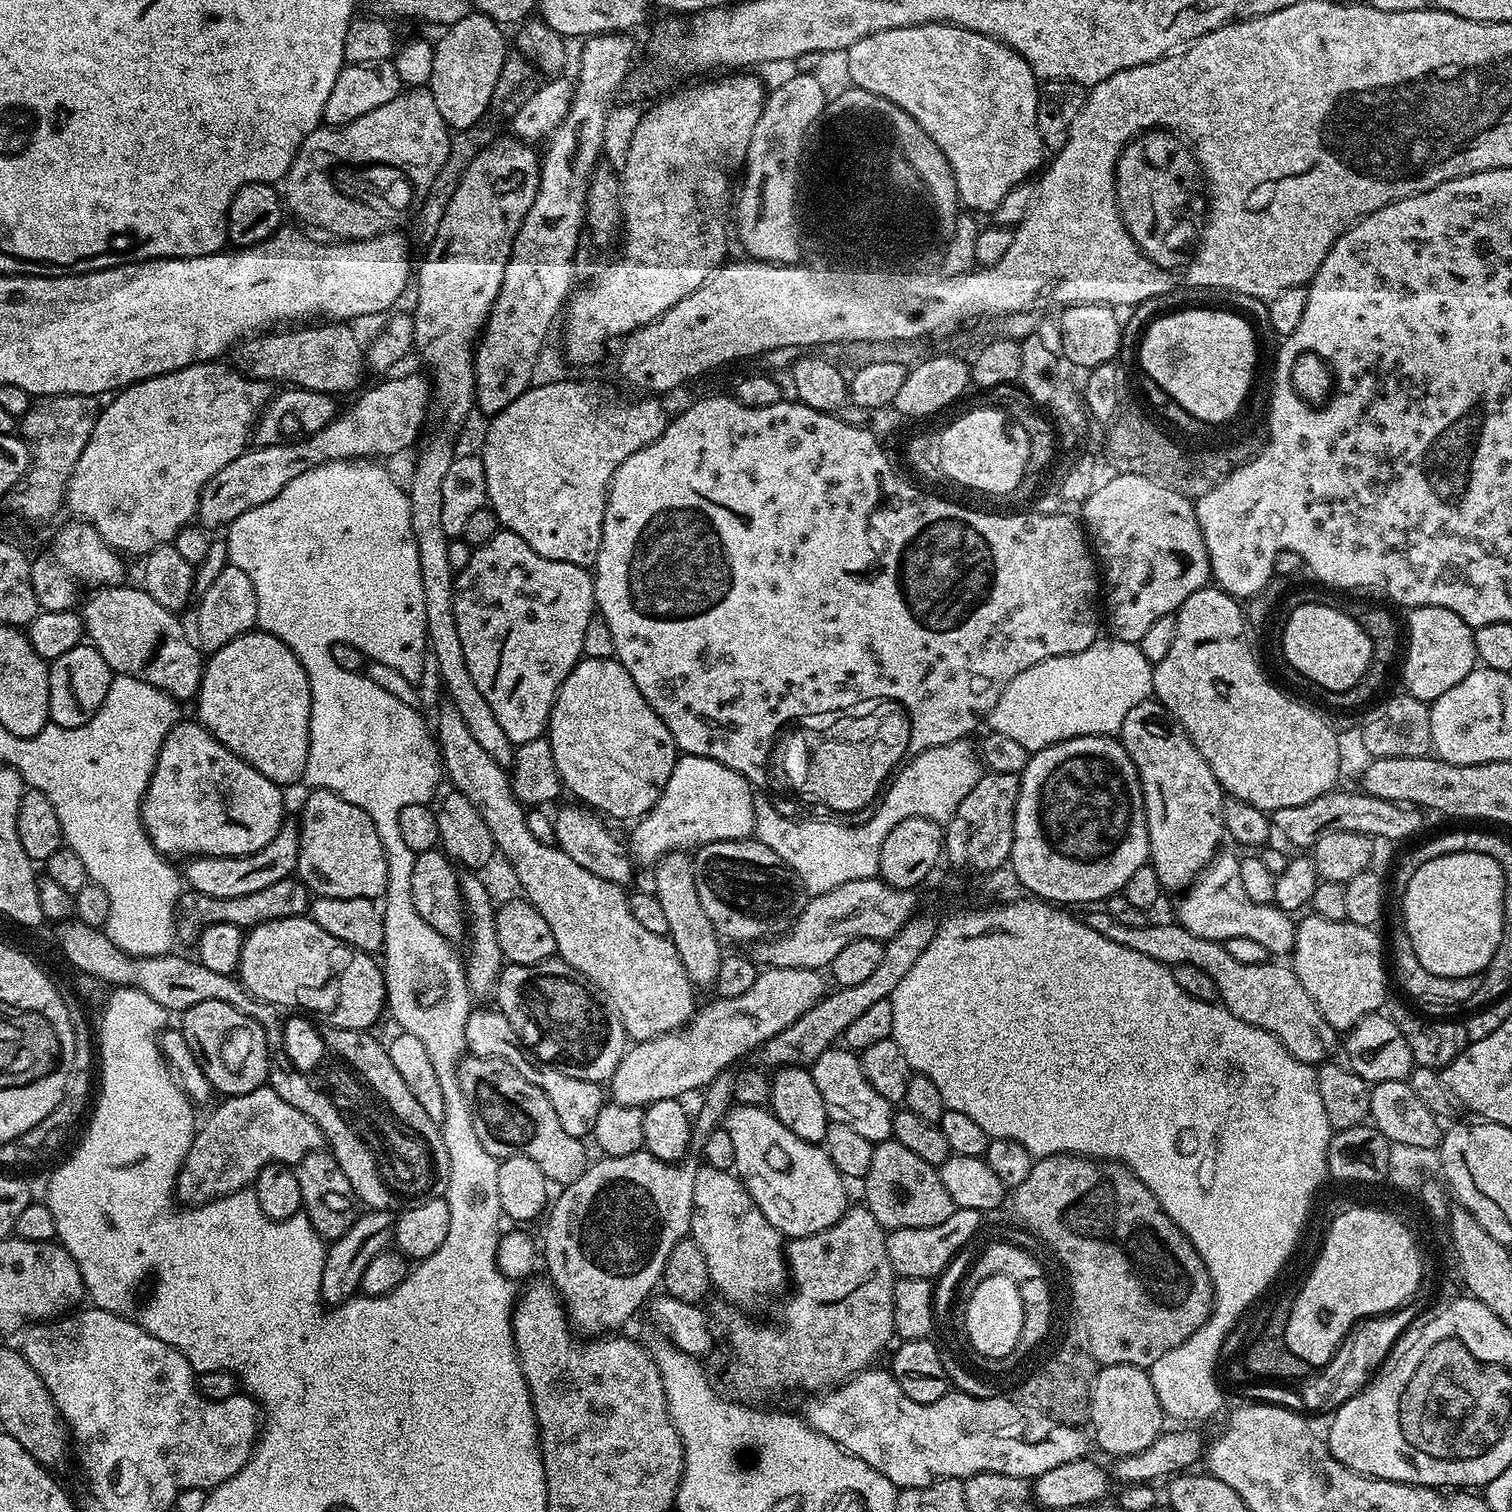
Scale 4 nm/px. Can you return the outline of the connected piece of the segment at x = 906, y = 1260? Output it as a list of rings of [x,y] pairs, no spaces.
[[[956,1208],[946,1222],[921,1228],[893,1228],[887,1233],[888,1257],[897,1277],[922,1278],[935,1281],[948,1271],[949,1264],[959,1252],[973,1243],[972,1235],[980,1228],[982,1213],[969,1208]]]

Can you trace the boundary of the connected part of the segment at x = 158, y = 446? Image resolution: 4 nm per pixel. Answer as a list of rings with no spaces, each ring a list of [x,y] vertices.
[[[205,362],[202,364],[191,364],[177,372],[167,372],[161,376],[151,376],[148,380],[140,380],[137,384],[129,384],[127,388],[115,393],[107,405],[101,407],[100,416],[96,420],[94,430],[90,434],[90,442],[86,442],[86,450],[82,450],[82,458],[74,466],[74,470],[68,479],[68,490],[66,493],[66,508],[72,511],[71,515],[77,520],[83,520],[86,524],[92,524],[94,530],[104,540],[109,548],[116,549],[125,557],[137,556],[143,558],[149,552],[153,552],[158,546],[173,543],[176,535],[182,529],[193,523],[200,507],[200,492],[222,470],[222,466],[230,466],[234,458],[238,458],[249,447],[254,436],[256,422],[260,418],[264,407],[270,399],[269,385],[263,380],[254,380],[244,375],[235,367],[223,368],[220,362]]]

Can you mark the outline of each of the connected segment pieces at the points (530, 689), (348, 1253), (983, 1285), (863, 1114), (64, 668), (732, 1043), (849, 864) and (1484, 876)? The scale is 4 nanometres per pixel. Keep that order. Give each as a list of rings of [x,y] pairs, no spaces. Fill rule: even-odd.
[[[502,530],[481,548],[472,549],[470,562],[466,562],[464,569],[455,573],[455,578],[454,618],[458,622],[458,638],[462,642],[462,654],[466,654],[466,666],[470,666],[470,678],[474,678],[474,686],[478,686],[478,690],[482,690],[482,698],[486,698],[486,702],[490,702],[490,710],[494,714],[498,726],[502,726],[502,730],[506,730],[506,738],[510,738],[512,745],[541,739],[548,731],[548,719],[552,713],[561,682],[576,669],[576,665],[584,656],[582,638],[586,634],[586,622],[590,622],[590,618],[597,611],[596,595],[592,585],[593,573],[588,568],[580,568],[577,564],[542,558],[542,554],[534,551],[521,536]]]
[[[364,1210],[356,1217],[354,1226],[350,1226],[350,1230],[346,1230],[346,1234],[342,1234],[337,1240],[331,1241],[327,1245],[320,1275],[320,1298],[325,1305],[345,1304],[349,1298],[357,1295],[366,1265],[374,1259],[374,1254],[383,1252],[393,1243],[393,1224],[394,1216],[391,1211]]]
[[[1005,1276],[986,1278],[986,1282],[978,1282],[976,1289],[967,1293],[966,1300],[968,1305],[962,1313],[963,1335],[968,1336],[970,1348],[978,1350],[980,1355],[988,1356],[992,1362],[1000,1362],[1011,1357],[1014,1346],[1018,1346],[1018,1338],[1022,1334],[1024,1317],[1019,1283]]]
[[[844,1046],[828,1048],[810,1065],[810,1071],[814,1083],[818,1085],[818,1091],[822,1094],[822,1102],[826,1102],[831,1123],[850,1126],[874,1146],[883,1140],[892,1139],[894,1106],[889,1100],[882,1098],[882,1094],[878,1094],[874,1086],[870,1086],[860,1065],[860,1057],[855,1051]]]
[[[81,642],[74,646],[74,650],[66,650],[66,654],[51,661],[48,670],[48,715],[51,723],[63,728],[77,728],[90,722],[106,698],[106,690],[110,690],[113,675],[106,658],[102,658],[100,651],[88,642]]]
[[[764,968],[757,971],[754,986],[746,990],[746,994],[738,994],[738,998],[729,1000],[713,999],[713,1004],[705,1008],[697,1007],[691,1020],[674,1032],[655,1036],[653,1040],[641,1040],[633,1043],[625,1051],[618,1062],[610,1081],[610,1096],[615,1103],[622,1106],[647,1106],[659,1100],[675,1100],[684,1098],[687,1092],[695,1088],[704,1090],[720,1073],[727,1073],[735,1060],[743,1058],[747,1052],[754,1053],[768,1040],[786,1030],[798,1018],[802,1018],[808,1010],[819,1003],[826,995],[824,980],[815,968]]]
[[[967,739],[955,740],[911,757],[883,789],[872,816],[854,826],[826,820],[787,820],[776,813],[767,795],[756,794],[755,839],[774,850],[795,870],[803,882],[805,893],[811,897],[832,890],[843,882],[871,879],[879,873],[882,843],[898,822],[906,822],[906,818],[915,816],[947,822],[954,810],[958,810],[958,802],[974,790],[974,782],[978,782],[982,775],[982,761],[977,749],[968,743]]]
[[[1455,852],[1434,858],[1414,870],[1402,896],[1402,927],[1430,974],[1458,978],[1483,973],[1504,929],[1504,872],[1494,857]]]

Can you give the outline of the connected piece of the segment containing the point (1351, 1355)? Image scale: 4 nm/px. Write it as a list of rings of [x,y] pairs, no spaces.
[[[1401,1306],[1393,1311],[1379,1316],[1370,1316],[1356,1323],[1344,1335],[1344,1341],[1333,1354],[1332,1360],[1315,1374],[1309,1375],[1299,1385],[1298,1391],[1303,1407],[1307,1411],[1331,1414],[1337,1408],[1341,1408],[1347,1400],[1357,1396],[1364,1385],[1377,1375],[1381,1365],[1389,1359],[1388,1351],[1395,1346],[1396,1339],[1411,1326],[1415,1316],[1416,1312],[1412,1306]]]

